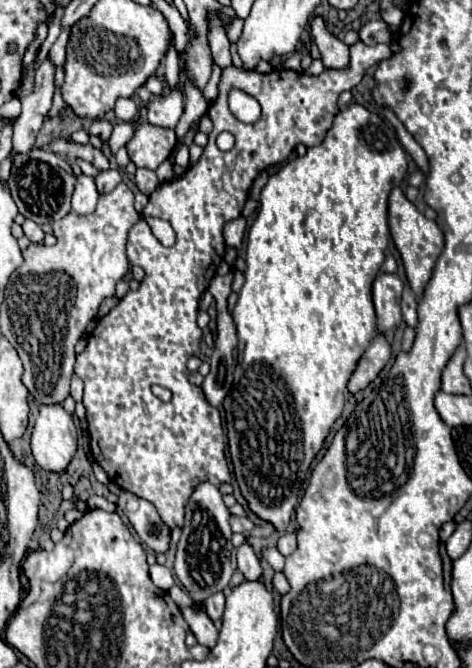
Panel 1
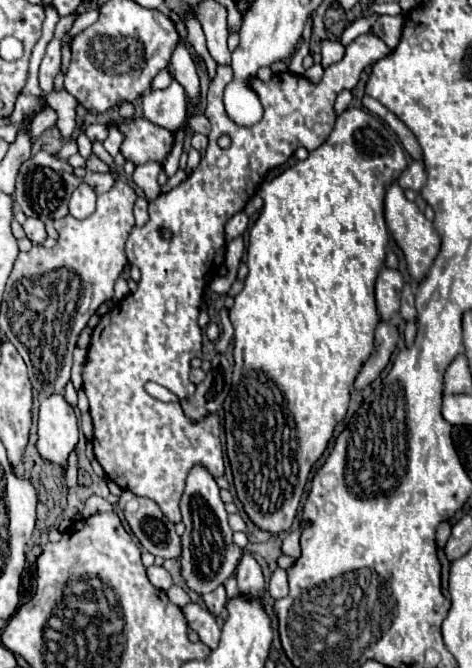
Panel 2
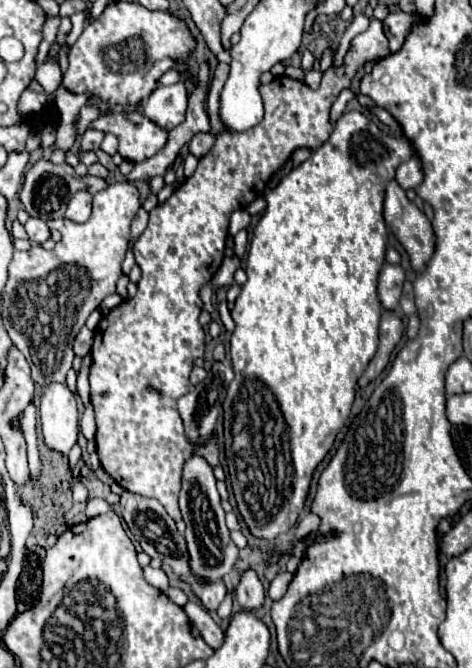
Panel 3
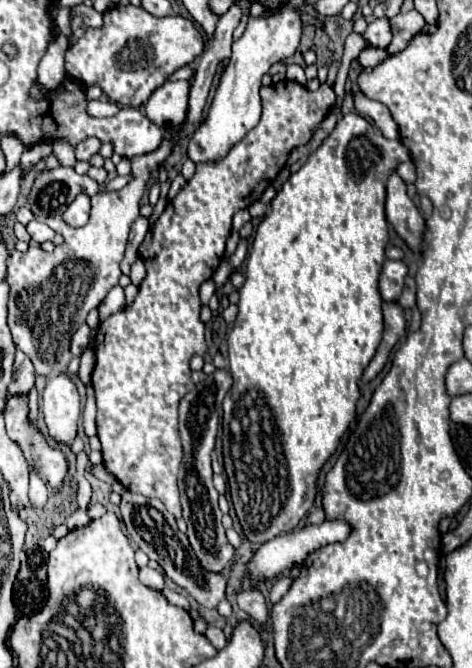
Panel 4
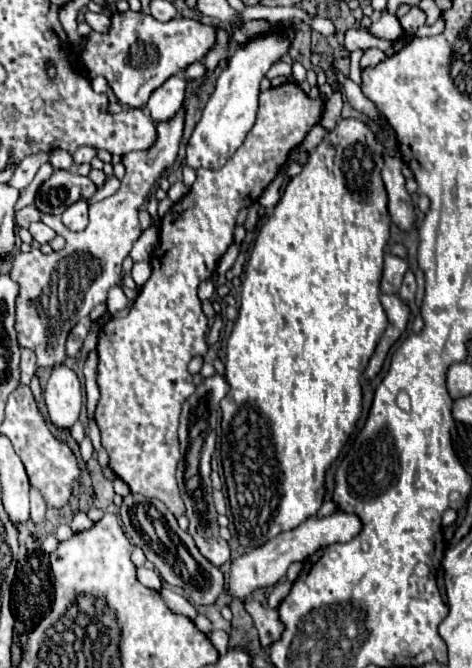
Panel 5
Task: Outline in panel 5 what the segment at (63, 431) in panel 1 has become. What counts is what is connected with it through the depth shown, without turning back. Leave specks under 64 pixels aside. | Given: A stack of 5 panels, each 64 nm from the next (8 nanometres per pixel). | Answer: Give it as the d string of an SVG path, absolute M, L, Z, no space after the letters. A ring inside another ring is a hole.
M64 364L54 366L44 390L44 398L50 422L60 430L70 430L78 420L82 408L80 382L74 370L66 368Z

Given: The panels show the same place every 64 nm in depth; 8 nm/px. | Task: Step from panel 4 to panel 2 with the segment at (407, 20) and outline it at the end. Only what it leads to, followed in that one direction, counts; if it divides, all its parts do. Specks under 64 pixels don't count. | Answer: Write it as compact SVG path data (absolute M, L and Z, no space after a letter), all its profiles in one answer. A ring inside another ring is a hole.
M380 16L370 32L374 32L378 38L382 38L392 50L398 46L400 36L402 36L402 26L404 26L404 16Z

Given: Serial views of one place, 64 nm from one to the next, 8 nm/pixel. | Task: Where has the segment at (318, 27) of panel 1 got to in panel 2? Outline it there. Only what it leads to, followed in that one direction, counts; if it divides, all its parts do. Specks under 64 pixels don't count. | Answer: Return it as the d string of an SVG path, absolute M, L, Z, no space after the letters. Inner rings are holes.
M324 38L320 42L322 46L322 66L328 68L330 64L334 64L336 60L342 60L344 52L346 52L346 46L340 42L340 40L330 40L330 38Z

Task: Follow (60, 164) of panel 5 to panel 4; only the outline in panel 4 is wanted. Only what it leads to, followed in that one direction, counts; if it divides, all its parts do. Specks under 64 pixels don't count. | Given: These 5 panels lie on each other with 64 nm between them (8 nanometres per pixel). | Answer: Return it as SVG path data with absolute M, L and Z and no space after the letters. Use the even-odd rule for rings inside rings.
M56 140L54 142L54 154L60 160L62 166L74 166L76 164L76 156L74 156L74 148L70 148L70 144L66 144L66 140Z

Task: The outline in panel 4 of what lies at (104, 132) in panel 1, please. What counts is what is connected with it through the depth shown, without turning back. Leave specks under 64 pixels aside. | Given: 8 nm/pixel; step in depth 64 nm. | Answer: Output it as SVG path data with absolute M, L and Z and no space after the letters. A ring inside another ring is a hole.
M90 136L86 140L82 140L82 144L76 146L76 158L78 160L88 160L92 154L96 154L100 150L100 140Z

